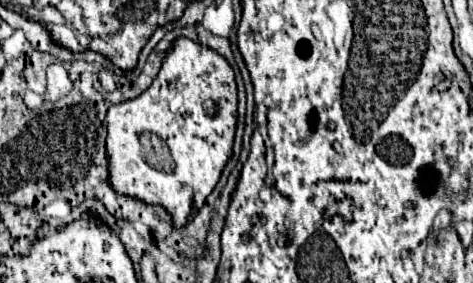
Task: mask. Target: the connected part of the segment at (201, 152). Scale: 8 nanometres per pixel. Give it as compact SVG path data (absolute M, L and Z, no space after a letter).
M178 38L166 52L162 70L158 72L152 86L138 98L114 104L108 110L108 138L106 138L106 160L108 160L108 184L116 194L136 198L144 204L162 206L172 218L174 228L184 228L204 206L220 180L220 174L232 158L234 134L238 118L238 88L234 72L224 56L208 46Z

